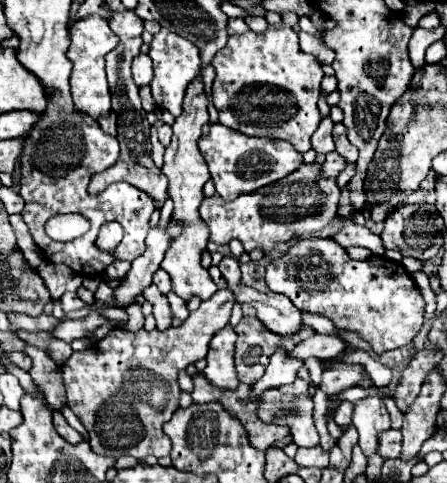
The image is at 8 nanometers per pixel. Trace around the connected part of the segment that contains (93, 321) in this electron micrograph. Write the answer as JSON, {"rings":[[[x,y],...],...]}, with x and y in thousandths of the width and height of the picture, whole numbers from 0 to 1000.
{"rings":[[[215,627],[215,631],[206,631],[206,644],[201,644],[197,656],[174,660],[174,665],[166,665],[166,660],[143,660],[143,665],[134,665],[134,669],[121,677],[116,694],[121,694],[125,702],[139,702],[139,706],[148,706],[148,710],[161,710],[166,702],[192,698],[201,685],[210,685],[215,677],[224,677],[224,673],[237,669],[237,665],[242,665],[242,660],[233,660],[233,656],[224,652],[219,627]]]}

